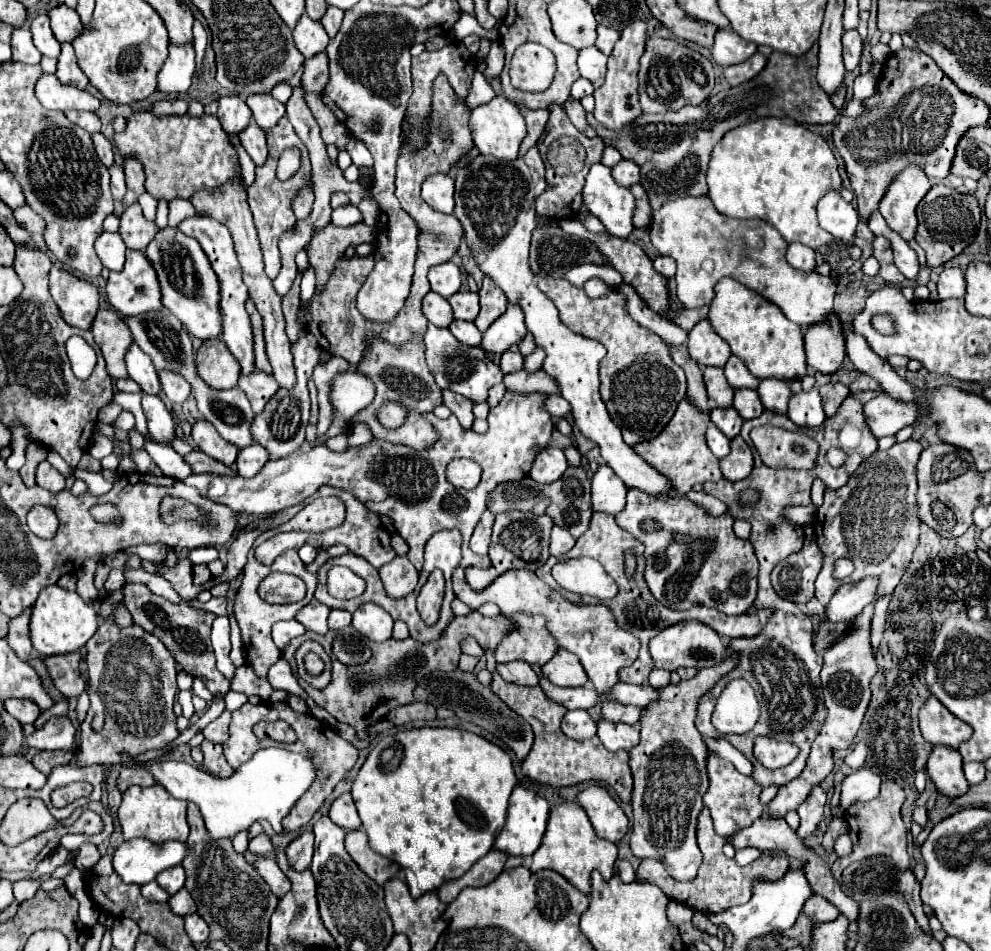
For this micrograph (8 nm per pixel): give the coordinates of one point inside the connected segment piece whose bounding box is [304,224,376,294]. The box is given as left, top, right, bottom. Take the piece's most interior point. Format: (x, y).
(327, 245)

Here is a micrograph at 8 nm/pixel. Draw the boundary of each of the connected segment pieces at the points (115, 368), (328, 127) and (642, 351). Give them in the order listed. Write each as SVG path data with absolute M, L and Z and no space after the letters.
M98 310L92 324L94 342L100 346L110 378L128 378L124 354L132 344L130 330L116 310Z
M306 94L304 100L320 126L322 140L326 144L336 144L340 150L344 150L344 146L350 140L350 134L344 134L346 128L336 120L336 116L330 112L330 108L320 100L320 94Z
M564 278L544 280L538 288L556 304L562 322L570 330L604 344L606 356L600 360L600 394L610 418L620 426L624 442L634 446L656 438L686 394L684 370L670 358L664 340L636 324L624 312L624 298L618 294L592 300L582 288L572 286Z

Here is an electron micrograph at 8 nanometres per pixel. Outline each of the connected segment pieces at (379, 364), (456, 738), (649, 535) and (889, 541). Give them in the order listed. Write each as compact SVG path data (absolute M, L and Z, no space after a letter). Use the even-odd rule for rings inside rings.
M374 340L374 348L368 352L364 362L358 364L358 370L368 374L374 380L376 398L352 422L366 422L370 426L374 438L384 438L384 440L390 440L390 442L398 444L398 428L396 428L396 432L388 432L388 430L384 430L384 426L380 426L380 422L376 422L376 410L380 410L380 406L386 400L404 402L404 406L408 406L408 414L422 414L422 410L434 410L438 404L442 404L442 396L440 396L442 390L436 386L428 366L426 366L424 344L420 340L410 340L402 348L390 346L382 340Z
M424 727L382 738L368 754L354 784L352 798L368 834L370 848L400 864L412 898L438 890L444 882L466 874L494 844L504 826L508 798L516 786L510 756L496 744L466 730Z
M628 490L626 508L616 516L616 522L644 542L644 578L660 604L672 610L702 604L734 616L746 614L752 606L758 592L758 560L752 542L734 534L730 514L714 518L684 496L652 498L642 490Z
M916 440L896 442L884 452L866 458L840 490L826 490L824 504L816 514L816 536L824 552L824 566L816 578L816 598L826 604L834 590L846 582L866 576L878 578L876 600L890 596L906 572L918 544L918 506L916 506L916 462L922 446ZM848 558L856 570L850 578L834 578L834 562Z

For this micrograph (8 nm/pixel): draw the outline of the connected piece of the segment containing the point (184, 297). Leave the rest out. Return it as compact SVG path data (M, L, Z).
M166 226L144 250L148 260L158 272L162 286L162 304L186 326L188 334L198 340L220 338L222 334L222 314L220 314L220 282L208 256L198 246L198 242L176 228Z

